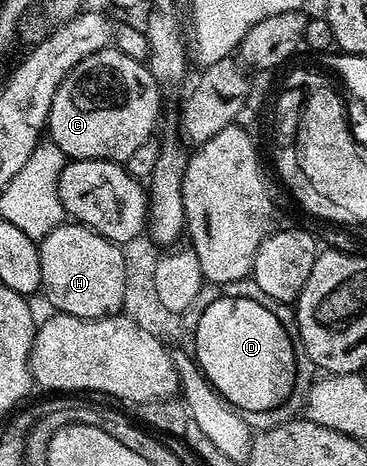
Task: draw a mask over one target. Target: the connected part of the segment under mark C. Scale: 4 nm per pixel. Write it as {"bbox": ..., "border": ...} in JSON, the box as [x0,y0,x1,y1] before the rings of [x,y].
{"bbox":[46,50,162,162],"border":[[[117,50],[95,52],[90,58],[86,58],[81,64],[71,68],[66,79],[58,86],[50,106],[50,114],[46,125],[47,135],[64,151],[65,157],[72,160],[115,160],[117,162],[127,162],[130,154],[134,154],[134,150],[138,150],[138,146],[142,146],[142,142],[153,139],[155,132],[152,131],[155,130],[156,119],[160,116],[160,95],[162,95],[162,89],[153,78],[147,63],[135,61],[134,58],[127,57],[126,54]]]}

